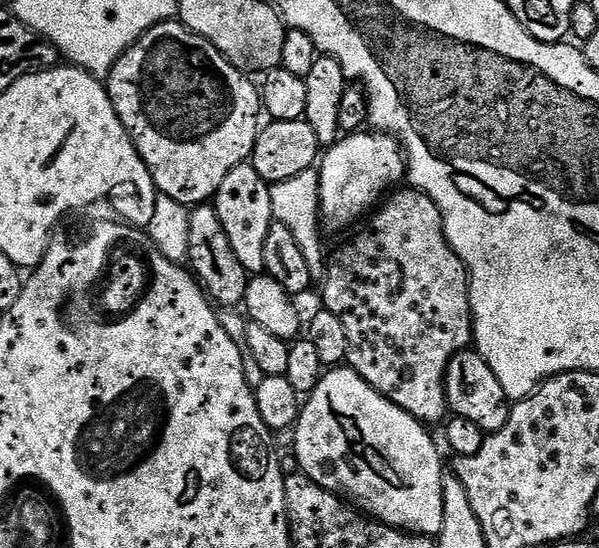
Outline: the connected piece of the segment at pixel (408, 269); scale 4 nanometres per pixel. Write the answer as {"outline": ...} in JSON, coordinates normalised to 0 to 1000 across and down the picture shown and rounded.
{"outline":[[[661,345],[611,400],[613,414],[594,418],[584,429],[588,434],[554,471],[551,465],[538,502],[536,558],[556,569],[576,597],[576,613],[583,613],[578,666],[584,673],[594,675],[631,719],[641,719],[698,770],[738,772],[750,755],[743,723],[743,679],[750,657],[756,657],[763,642],[781,637],[790,624],[780,485],[763,460],[756,460],[743,431],[740,396],[730,372],[699,347],[673,345]]]}

